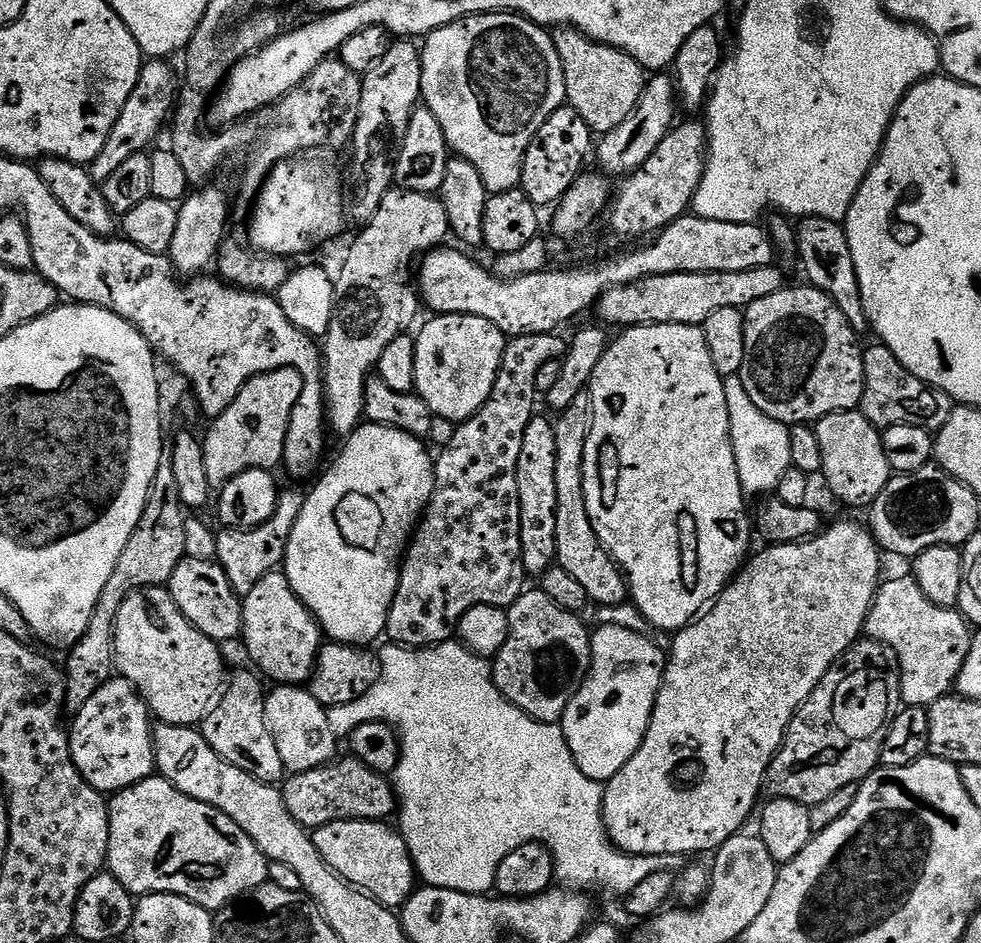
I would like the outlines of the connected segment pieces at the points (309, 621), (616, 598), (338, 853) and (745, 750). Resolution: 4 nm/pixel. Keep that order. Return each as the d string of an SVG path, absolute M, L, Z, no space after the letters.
M280 570L266 574L266 578L262 578L262 582L258 582L258 586L250 590L250 594L242 597L242 603L244 606L242 641L244 640L244 648L248 651L249 658L256 663L255 671L261 677L269 676L273 680L271 683L276 686L307 685L316 665L316 655L320 653L322 629L308 607L296 597L296 592L290 586L288 577Z
M586 390L566 406L566 410L559 413L554 420L556 433L554 443L558 445L558 459L554 469L554 478L558 489L558 510L556 511L556 564L566 574L573 578L586 589L589 601L597 606L614 606L625 603L629 599L628 586L622 569L612 555L602 546L598 534L594 534L594 526L586 514L586 498L584 497L584 451L586 450L586 438L590 434L592 425L592 393Z
M343 820L315 829L311 837L318 854L343 880L367 892L382 906L399 910L411 898L418 877L404 837L388 826L378 820Z
M840 520L837 524L830 525L829 528L827 525L827 527L817 532L815 536L809 539L790 544L773 544L765 547L765 552L760 552L757 556L755 553L755 555L741 567L740 571L732 577L728 587L716 597L714 603L703 615L693 620L691 624L681 628L679 632L673 635L672 646L667 653L666 663L664 665L662 686L658 690L658 698L654 702L654 710L650 718L650 726L646 730L646 738L642 742L642 746L638 746L634 758L630 758L630 762L626 762L626 766L622 766L622 770L618 770L618 774L613 780L607 781L604 790L604 830L608 833L608 838L611 840L613 848L619 848L621 852L630 856L663 856L665 858L671 858L671 856L688 856L691 852L708 852L708 854L712 854L715 853L716 849L721 848L732 836L741 835L743 828L740 827L747 822L748 815L750 815L752 811L752 815L757 811L758 803L756 804L756 799L759 798L760 792L762 796L764 777L768 775L768 767L772 765L772 760L775 758L776 752L782 746L784 735L788 733L788 727L796 716L796 711L806 702L806 698L810 698L810 694L818 686L818 682L822 682L822 678L828 673L832 663L834 663L849 646L861 639L862 633L865 631L868 623L868 611L872 609L872 600L876 597L876 590L882 583L882 575L880 576L880 556L882 557L882 549L880 545L876 543L876 539L872 537L871 531L869 531L863 523L860 524L855 524L852 520Z

